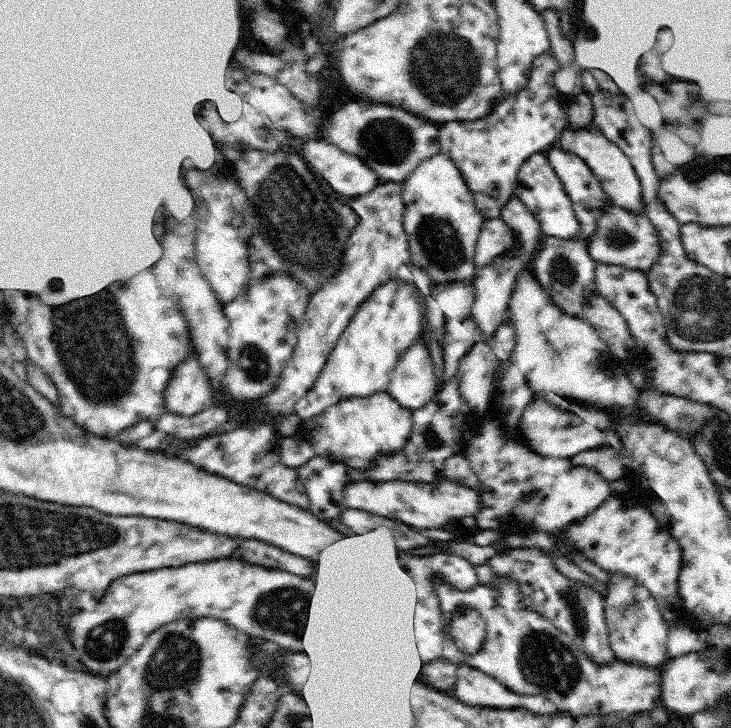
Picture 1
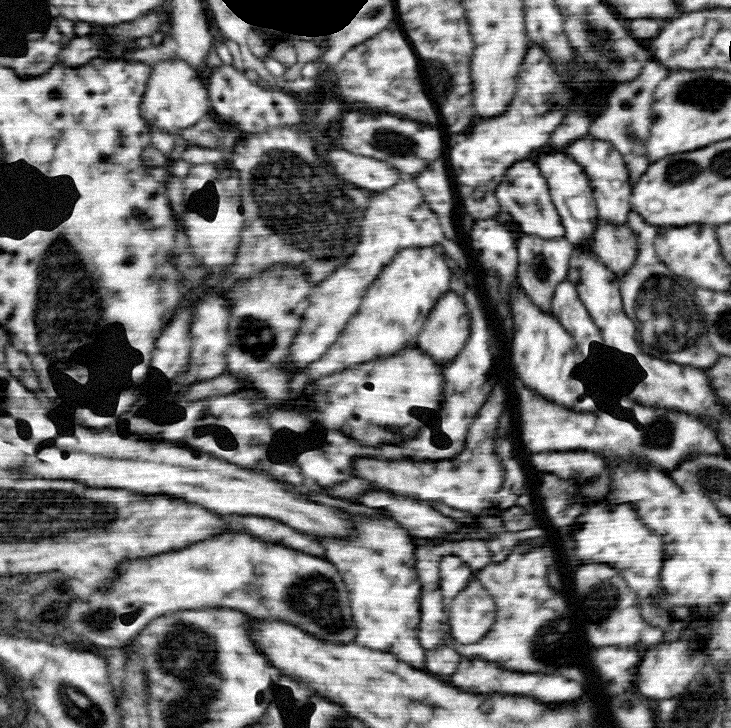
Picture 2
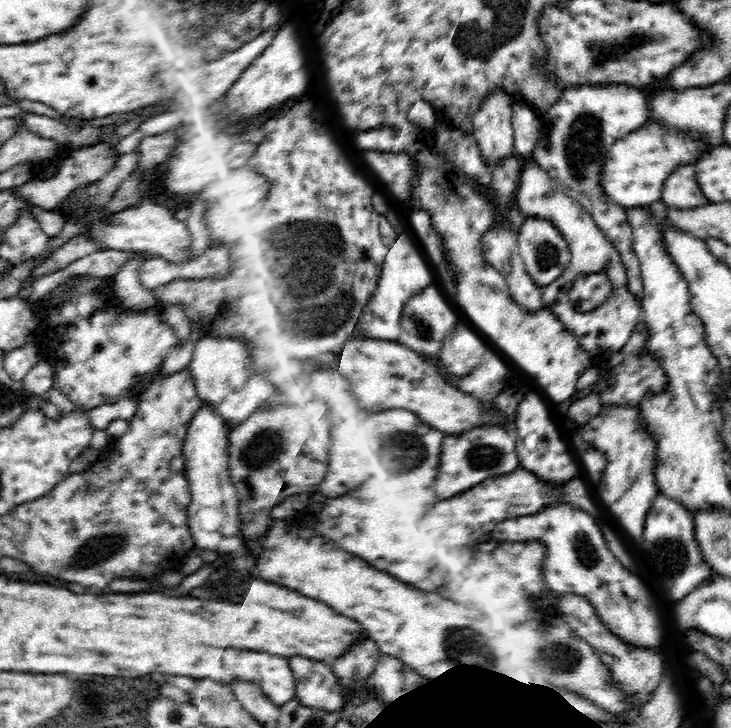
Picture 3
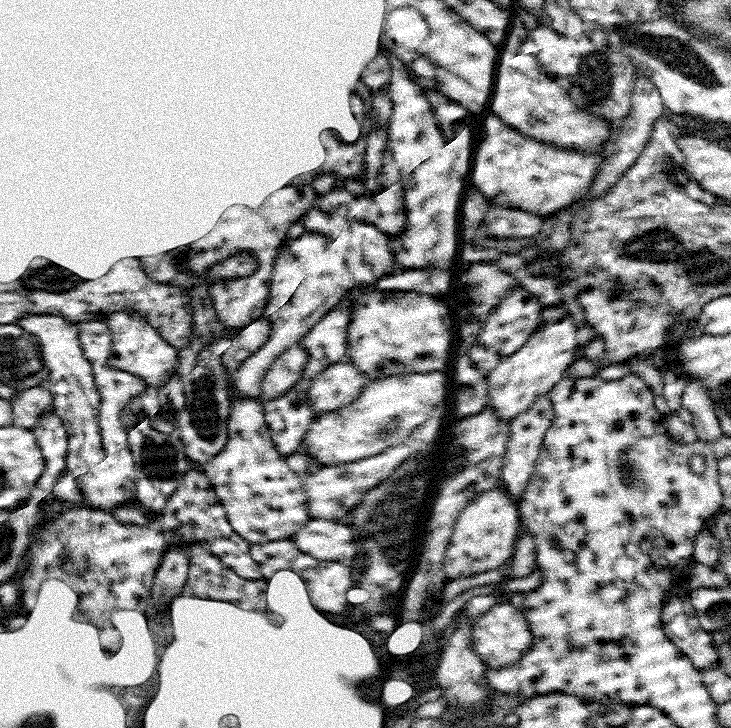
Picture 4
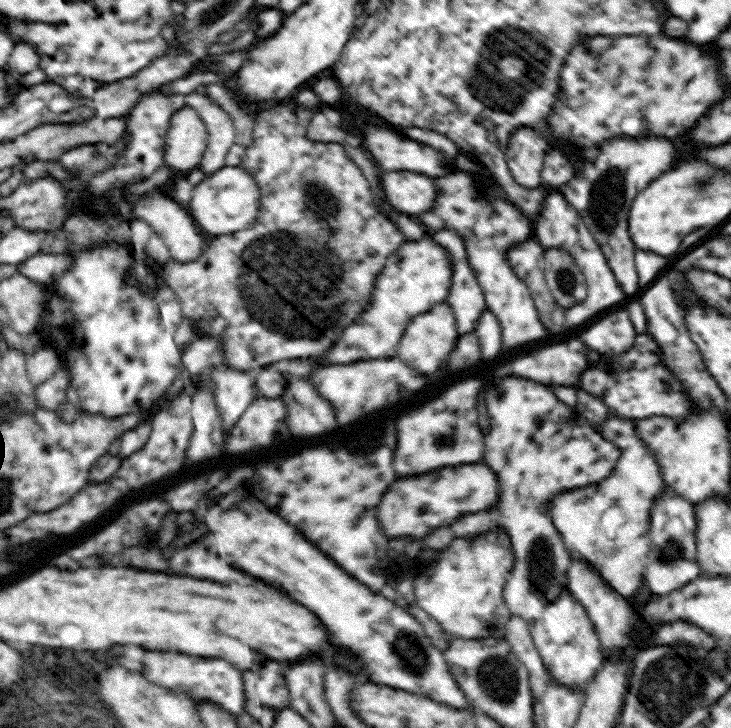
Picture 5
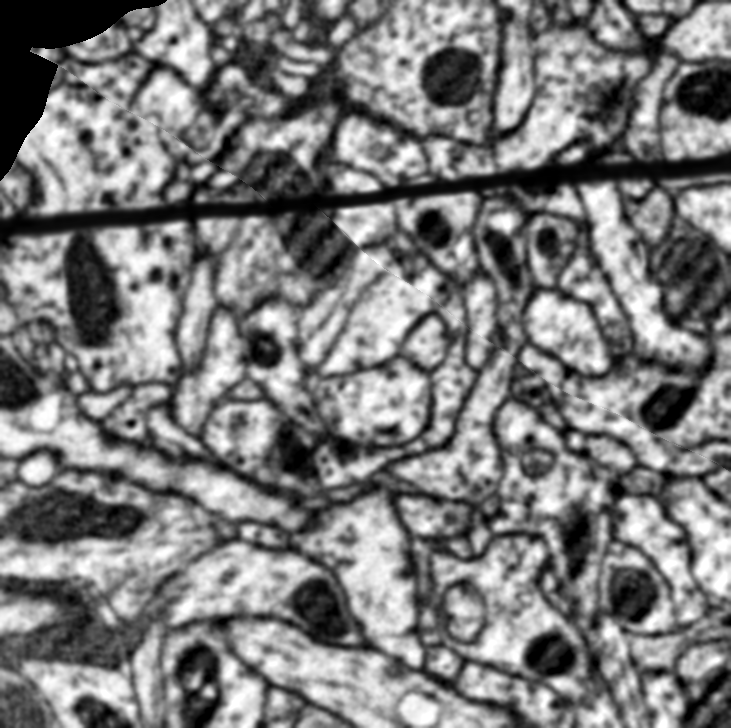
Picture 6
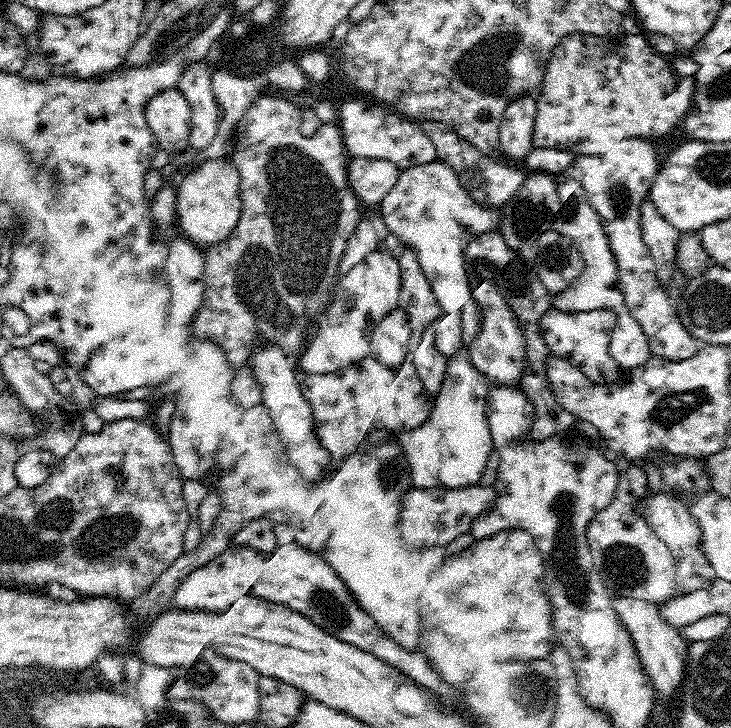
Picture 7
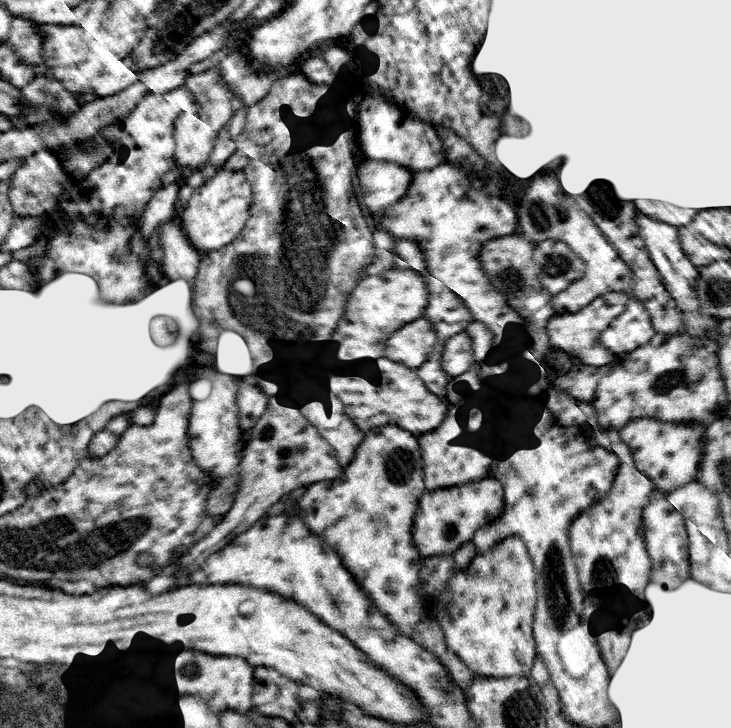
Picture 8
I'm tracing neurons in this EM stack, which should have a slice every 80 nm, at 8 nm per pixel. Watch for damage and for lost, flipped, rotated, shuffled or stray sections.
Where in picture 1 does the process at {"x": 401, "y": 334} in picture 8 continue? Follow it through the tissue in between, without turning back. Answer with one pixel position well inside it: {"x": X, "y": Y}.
{"x": 413, "y": 381}

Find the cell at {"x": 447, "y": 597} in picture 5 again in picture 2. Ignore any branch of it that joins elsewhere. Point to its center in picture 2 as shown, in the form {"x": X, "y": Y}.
{"x": 538, "y": 632}

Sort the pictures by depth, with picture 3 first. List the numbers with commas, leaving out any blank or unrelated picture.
3, 5, 8, 7, 4, 6, 2, 1

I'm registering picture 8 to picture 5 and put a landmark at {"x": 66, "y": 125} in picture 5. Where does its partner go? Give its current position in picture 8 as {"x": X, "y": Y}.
{"x": 62, "y": 119}

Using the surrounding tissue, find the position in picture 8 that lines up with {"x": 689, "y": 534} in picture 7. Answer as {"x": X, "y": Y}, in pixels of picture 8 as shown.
{"x": 670, "y": 539}

